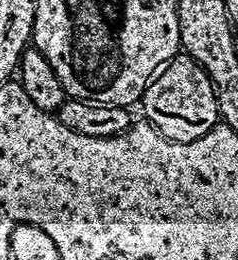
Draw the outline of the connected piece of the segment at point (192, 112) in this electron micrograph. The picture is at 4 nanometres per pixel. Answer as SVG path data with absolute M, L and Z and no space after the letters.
M178 56L168 63L145 87L141 96L140 109L145 109L144 117L157 133L173 142L190 142L199 136L203 136L211 127L218 125L219 115L217 112L217 94L213 91L213 81L209 79L205 69L198 66L188 56Z

